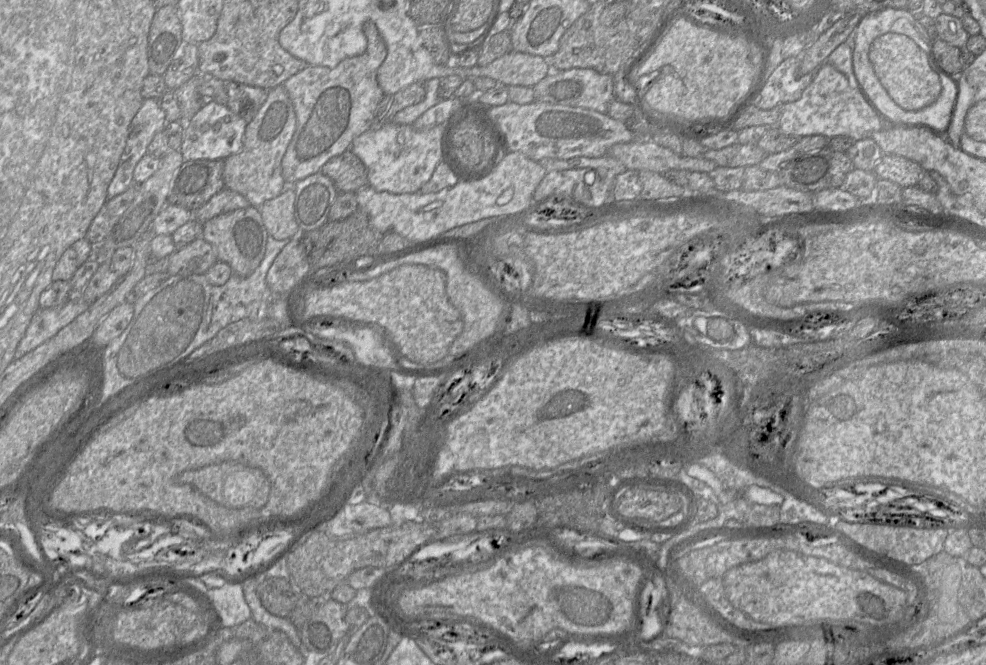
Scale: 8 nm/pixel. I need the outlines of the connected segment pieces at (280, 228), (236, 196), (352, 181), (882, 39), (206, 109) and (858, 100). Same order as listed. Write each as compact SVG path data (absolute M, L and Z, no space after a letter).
M286 184L281 194L264 202L259 208L268 235L276 240L290 240L300 233L295 219L294 186Z
M223 188L212 196L203 206L193 212L193 218L201 224L228 212L244 209L250 206L249 201L241 194Z
M350 148L330 158L321 172L331 179L339 192L355 192L368 185L367 169Z
M893 32L877 37L870 45L869 59L882 86L901 108L908 111L921 110L933 104L940 96L942 85L932 63L932 56L910 37Z
M204 102L192 119L185 123L184 138L180 146L183 160L225 160L238 153L243 146L247 124L243 118L234 114L227 105Z
M829 63L818 68L812 82L798 100L781 105L781 117L776 126L783 134L795 138L811 135L822 135L828 139L848 136L854 141L885 129L857 85L852 88L846 76Z

